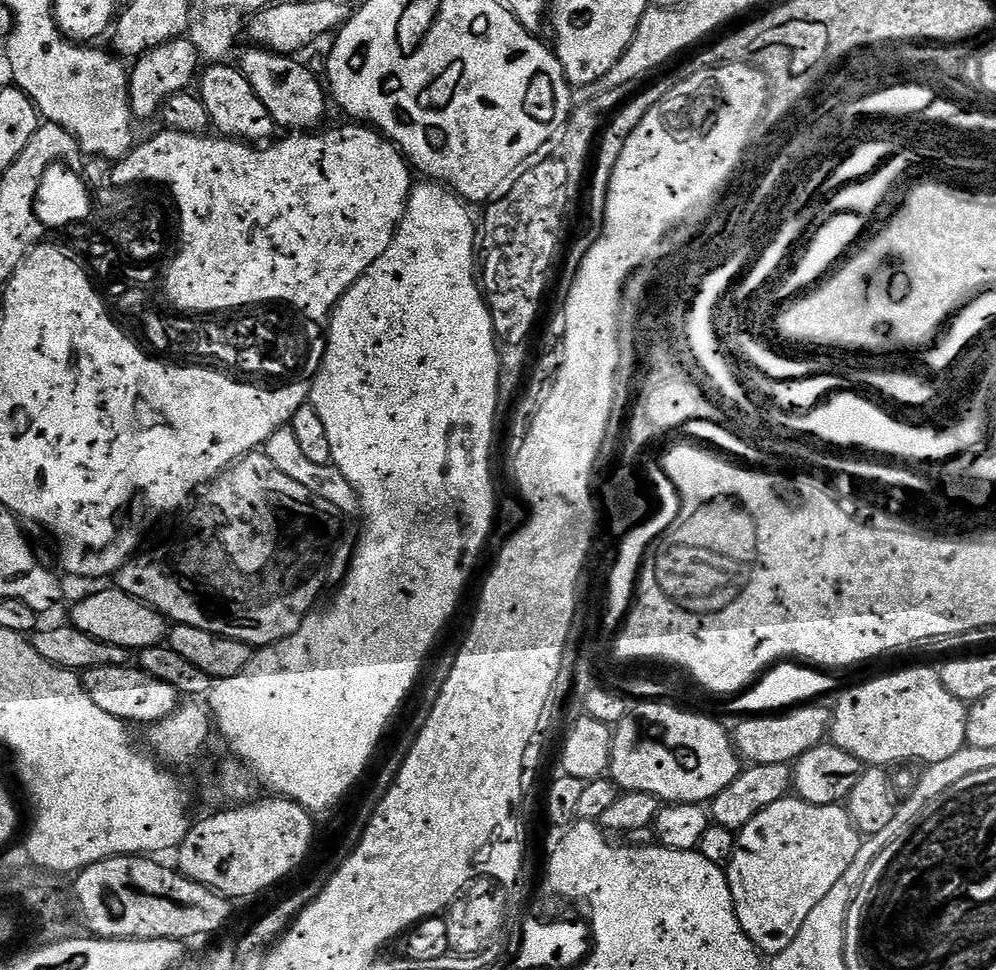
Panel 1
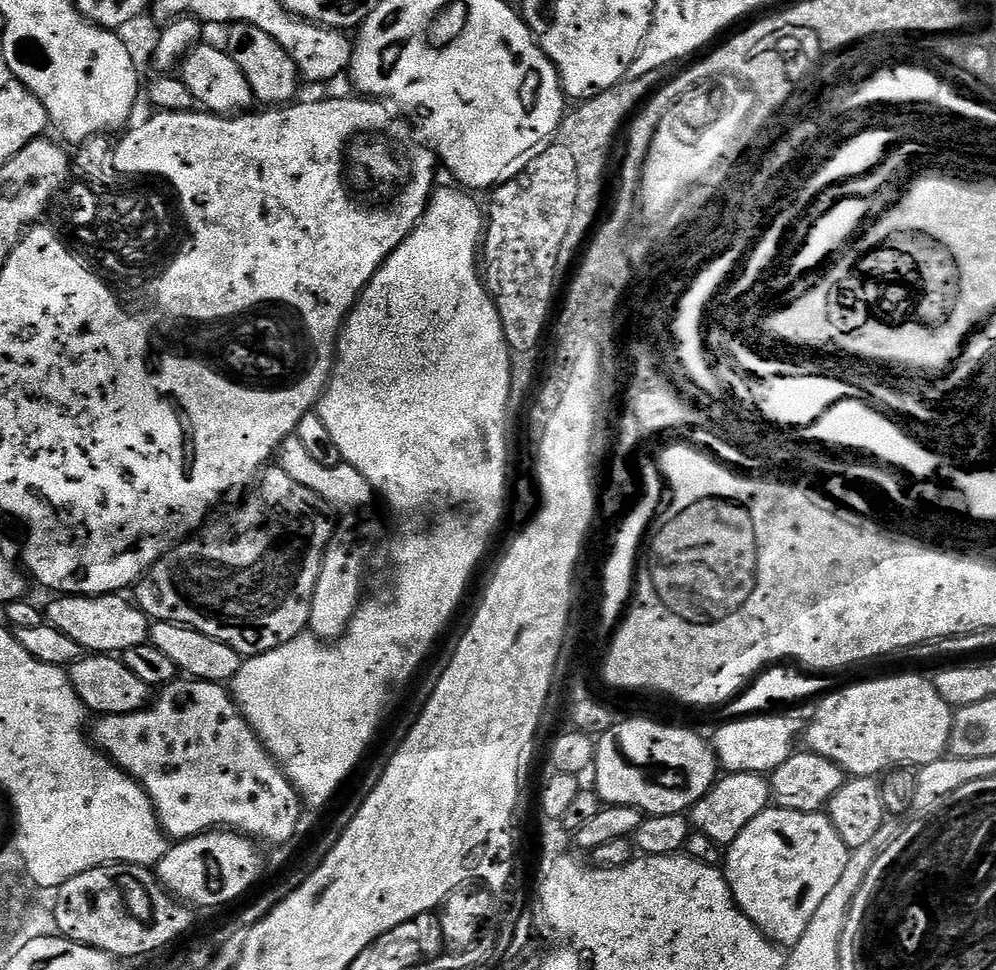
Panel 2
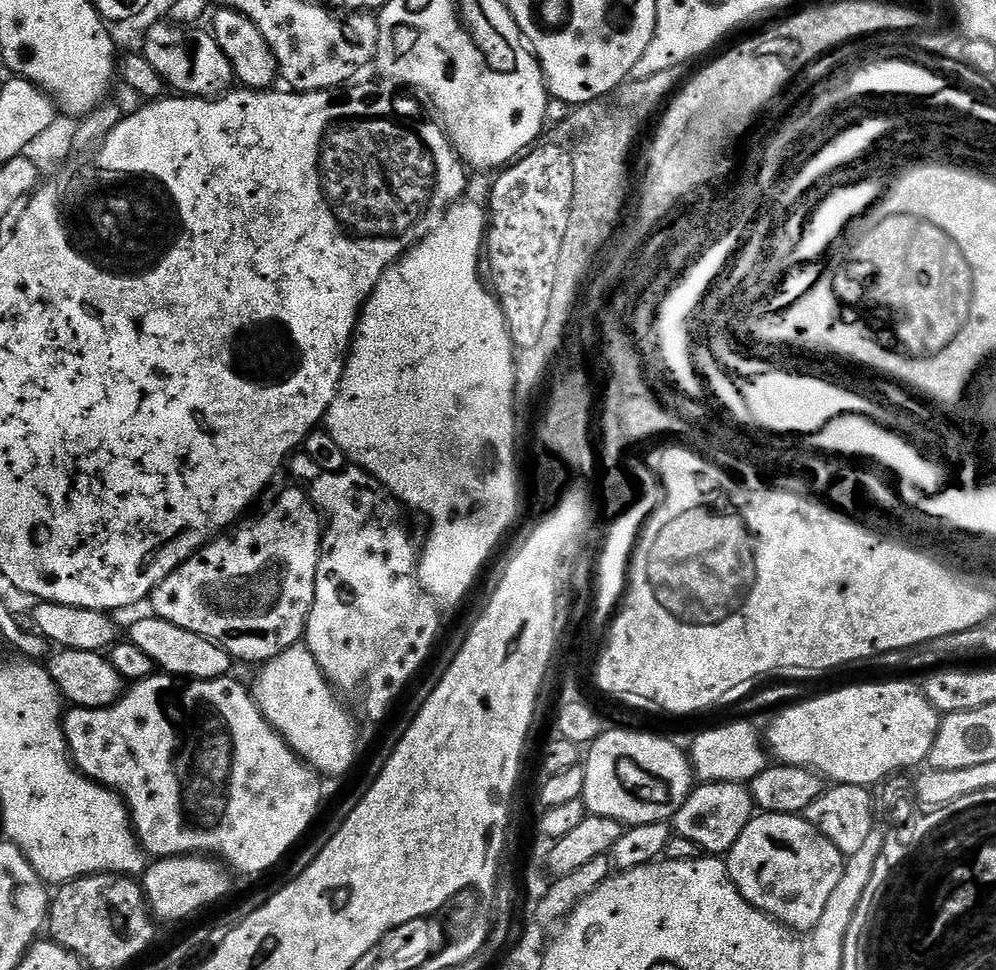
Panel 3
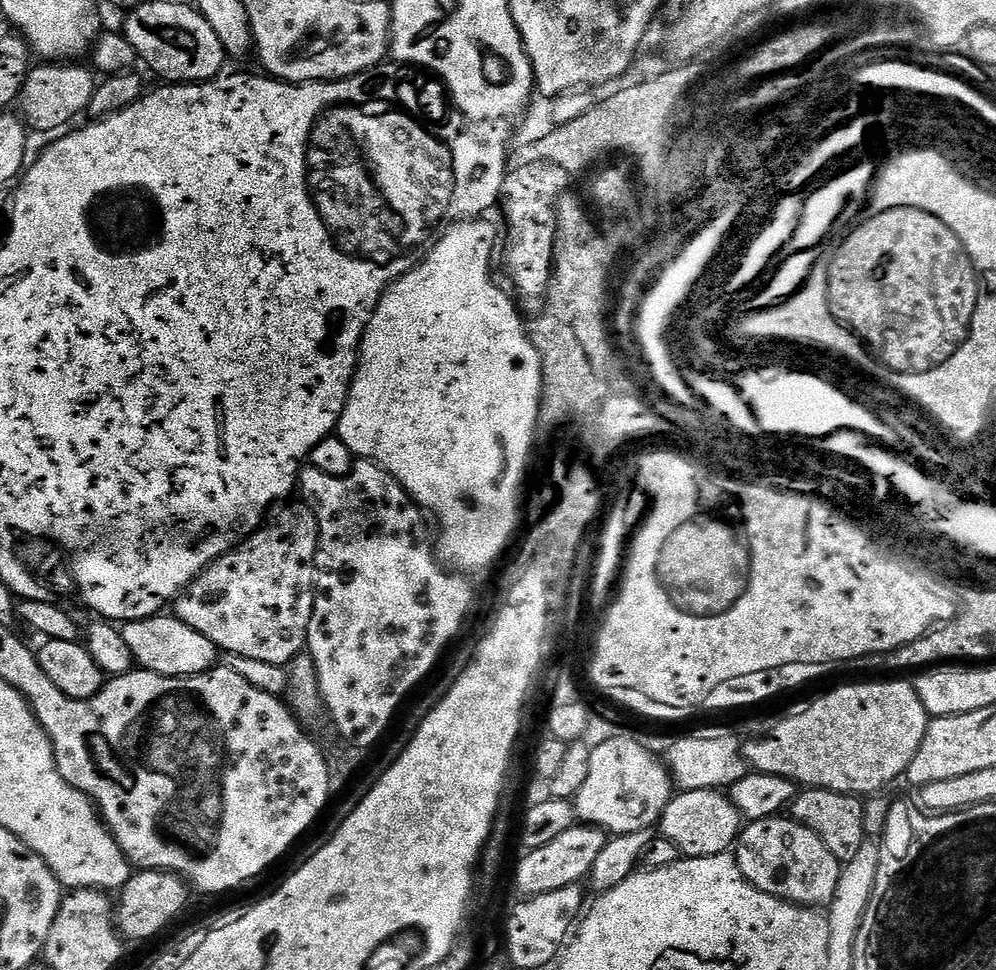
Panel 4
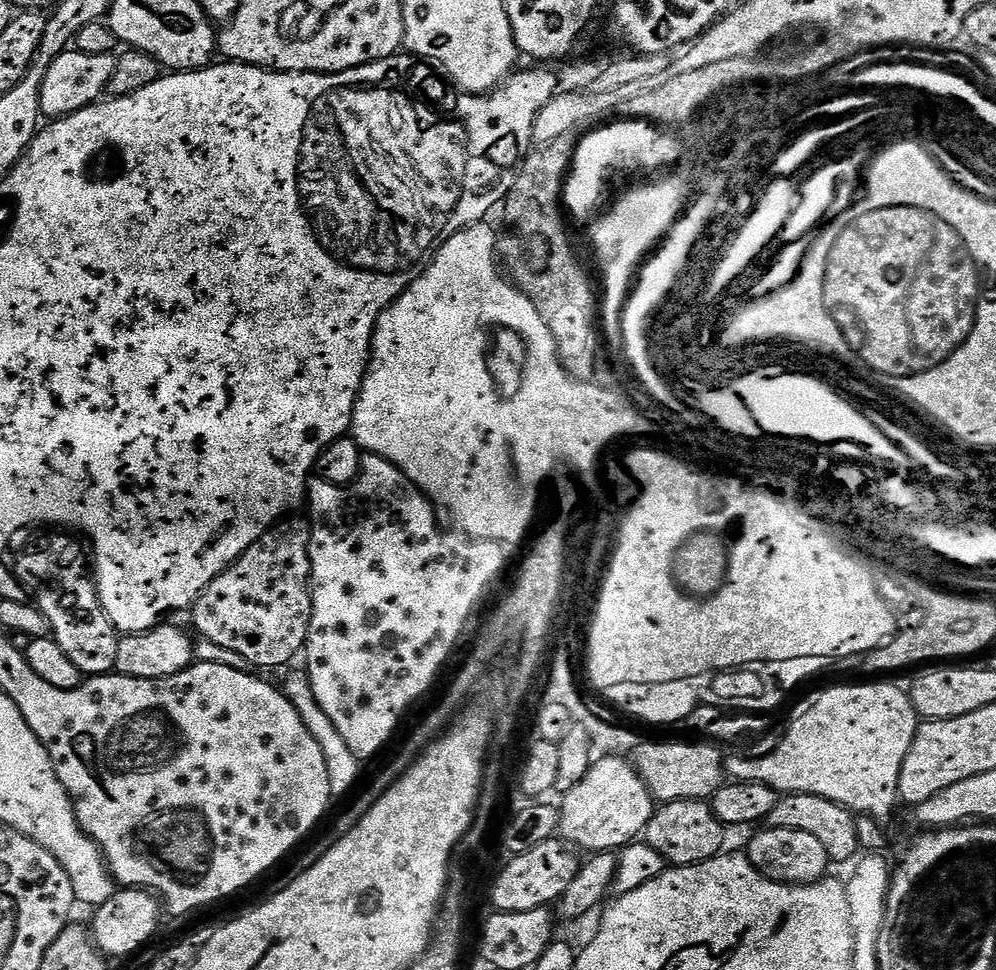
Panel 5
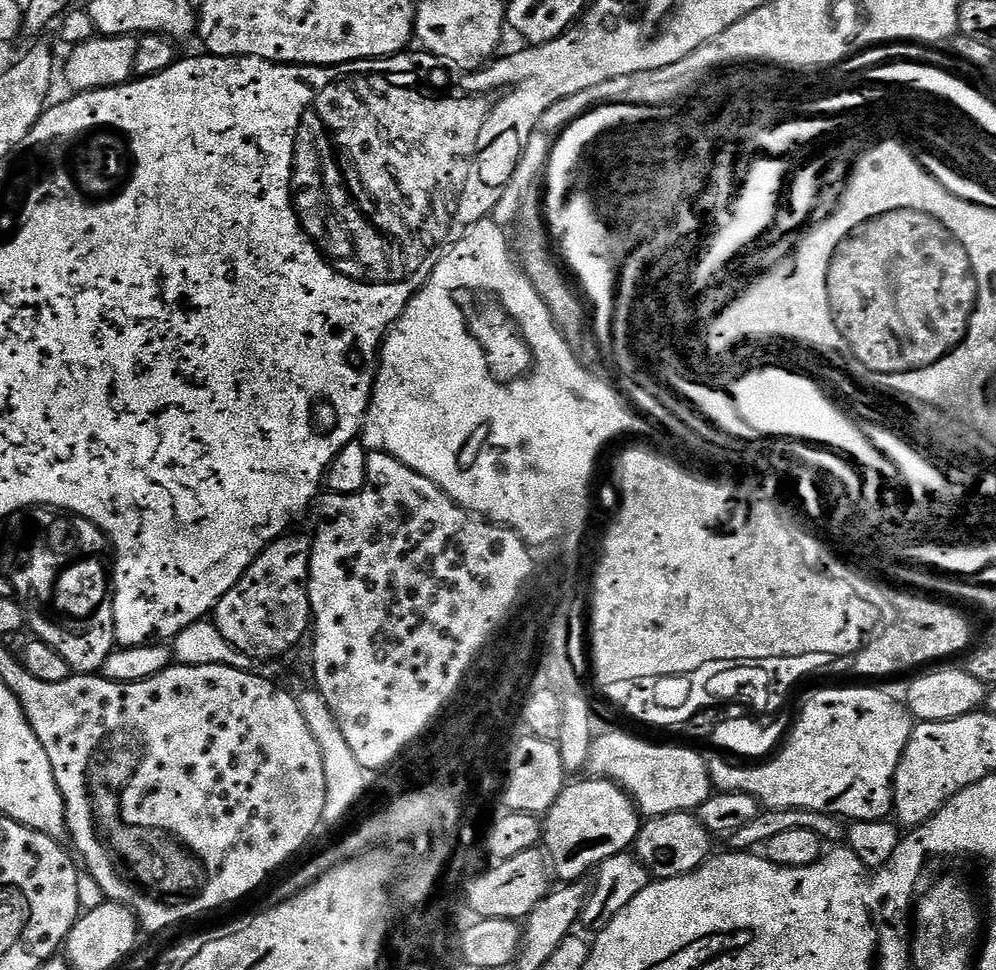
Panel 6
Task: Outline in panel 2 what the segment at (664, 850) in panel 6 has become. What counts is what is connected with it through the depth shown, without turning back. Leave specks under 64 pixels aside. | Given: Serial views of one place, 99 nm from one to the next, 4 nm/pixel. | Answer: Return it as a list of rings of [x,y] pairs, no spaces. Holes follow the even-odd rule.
[[[729,772],[721,775],[710,791],[691,808],[690,824],[695,831],[706,834],[706,838],[710,838],[718,846],[727,846],[733,844],[738,838],[738,834],[750,822],[754,822],[754,818],[758,818],[758,814],[762,814],[772,803],[772,785],[767,775],[759,772]]]

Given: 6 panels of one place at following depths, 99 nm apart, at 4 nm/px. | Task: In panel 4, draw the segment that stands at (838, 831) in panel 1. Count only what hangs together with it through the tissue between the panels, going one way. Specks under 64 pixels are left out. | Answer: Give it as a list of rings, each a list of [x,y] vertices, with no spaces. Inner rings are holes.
[[[791,818],[751,821],[741,831],[734,855],[746,882],[766,894],[777,896],[779,900],[824,906],[838,890],[842,861],[822,846],[818,834],[806,830],[806,826]]]

